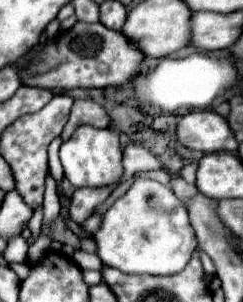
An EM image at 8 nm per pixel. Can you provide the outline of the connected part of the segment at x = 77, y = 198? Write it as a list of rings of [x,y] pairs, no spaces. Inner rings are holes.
[[[115,185],[105,187],[105,189],[103,187],[99,187],[99,189],[91,189],[91,187],[77,189],[71,197],[71,211],[69,211],[71,219],[77,221],[77,223],[87,221],[95,213],[95,209],[105,203],[105,199],[109,197],[109,193],[113,189],[115,189]]]

